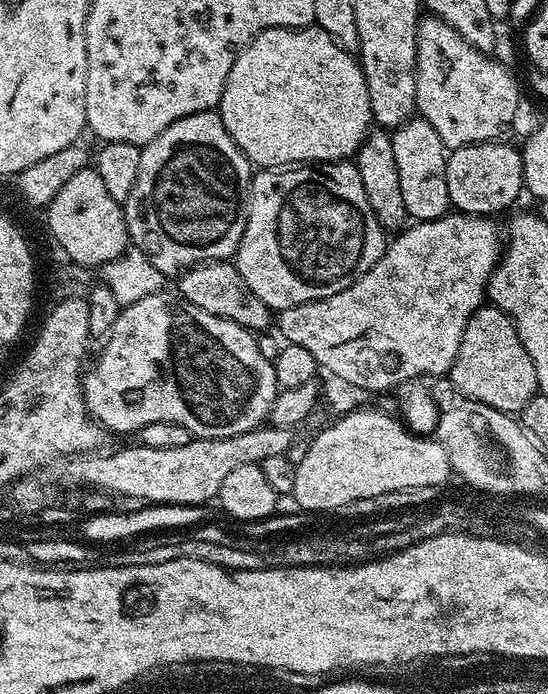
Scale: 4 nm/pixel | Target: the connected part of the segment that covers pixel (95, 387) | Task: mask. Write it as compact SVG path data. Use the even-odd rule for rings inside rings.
M148 297L139 299L132 305L121 307L118 314L118 322L114 322L114 330L103 341L104 349L100 357L92 364L92 369L85 371L82 376L82 387L84 390L84 405L88 413L101 428L112 432L132 432L138 434L141 430L150 426L151 423L166 423L166 398L168 406L172 406L174 416L186 416L188 408L184 408L183 400L176 394L166 396L166 376L160 372L160 360L168 360L168 308L160 304L160 300L149 300Z

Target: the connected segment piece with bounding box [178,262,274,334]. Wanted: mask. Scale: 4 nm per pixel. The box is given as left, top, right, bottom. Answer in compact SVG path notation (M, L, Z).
M201 262L187 269L179 277L181 278L179 295L207 314L218 315L223 320L234 322L253 333L263 333L269 327L267 324L273 323L274 316L268 313L269 305L260 301L257 289L252 289L244 281L243 274L234 265L232 262Z

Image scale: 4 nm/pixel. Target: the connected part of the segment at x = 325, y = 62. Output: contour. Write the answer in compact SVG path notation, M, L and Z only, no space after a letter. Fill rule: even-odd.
M315 26L259 32L237 56L226 78L218 111L232 141L260 170L347 161L355 157L374 124L359 59L338 46L326 30Z

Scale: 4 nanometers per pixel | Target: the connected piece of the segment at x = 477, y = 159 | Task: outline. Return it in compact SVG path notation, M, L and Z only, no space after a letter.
M504 142L467 144L447 153L446 190L449 192L450 205L457 213L472 213L488 218L496 214L492 212L510 207L519 198L520 192L522 196L525 187L521 149L500 143Z

